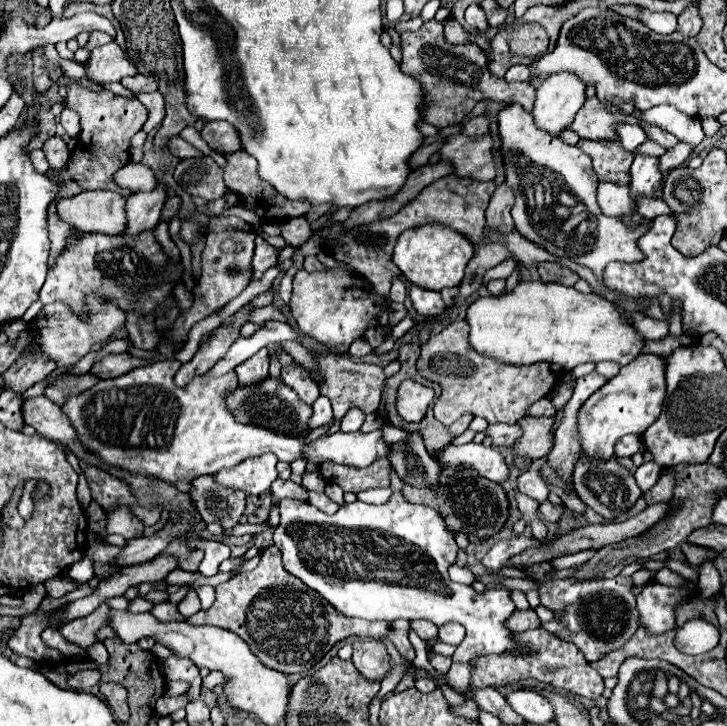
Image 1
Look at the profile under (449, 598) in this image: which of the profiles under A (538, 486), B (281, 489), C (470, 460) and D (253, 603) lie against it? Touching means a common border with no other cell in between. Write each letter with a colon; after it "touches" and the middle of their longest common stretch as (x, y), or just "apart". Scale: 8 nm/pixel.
A: apart
B: touches (294, 498)
C: apart
D: touches (326, 599)

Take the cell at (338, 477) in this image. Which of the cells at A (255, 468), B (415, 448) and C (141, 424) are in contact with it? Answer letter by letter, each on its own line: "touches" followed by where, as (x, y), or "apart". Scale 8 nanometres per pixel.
A: apart
B: touches (390, 462)
C: touches (352, 465)

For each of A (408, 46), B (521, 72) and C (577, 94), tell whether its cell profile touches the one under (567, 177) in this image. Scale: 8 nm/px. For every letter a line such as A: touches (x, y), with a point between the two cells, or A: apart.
A: touches (520, 106)
B: apart
C: touches (540, 127)

